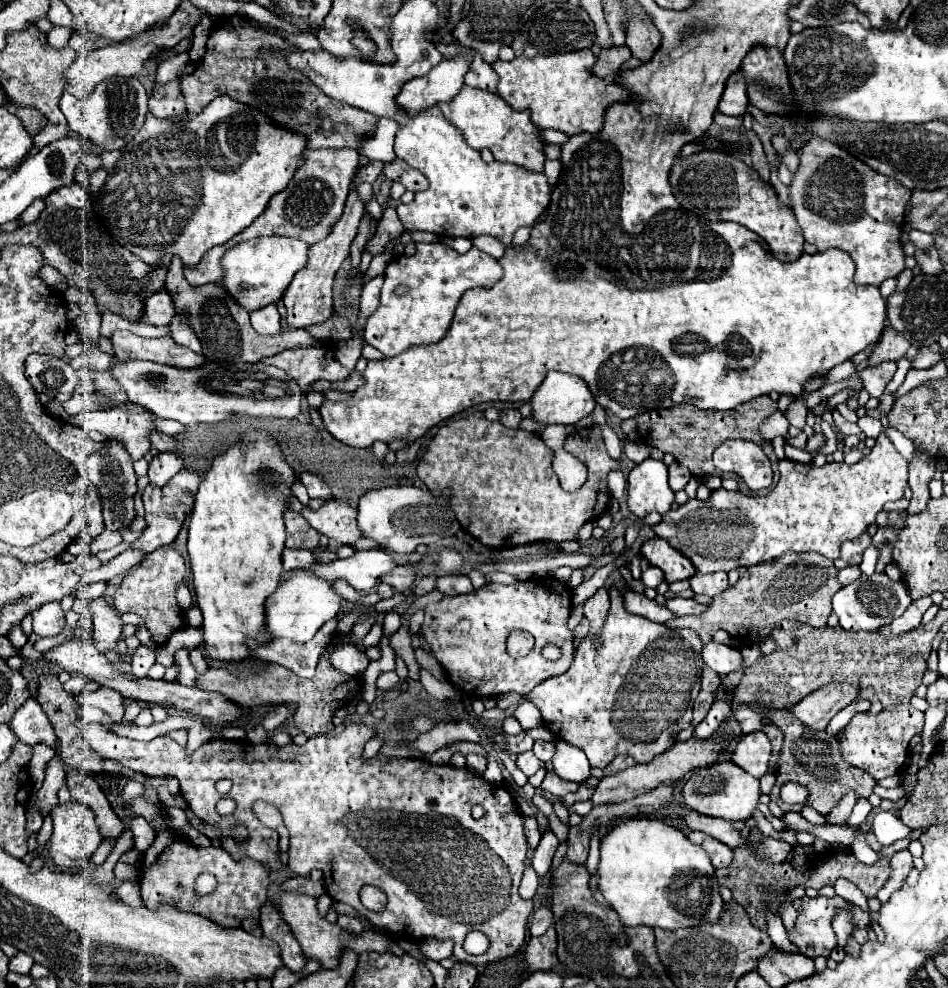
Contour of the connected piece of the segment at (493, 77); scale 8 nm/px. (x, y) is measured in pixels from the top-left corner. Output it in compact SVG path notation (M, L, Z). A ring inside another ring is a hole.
M480 54L474 56L474 62L472 62L472 68L468 70L464 82L472 88L482 88L482 90L488 90L488 92L496 92L496 84L498 84L498 74L492 70L490 64L486 64L482 60Z

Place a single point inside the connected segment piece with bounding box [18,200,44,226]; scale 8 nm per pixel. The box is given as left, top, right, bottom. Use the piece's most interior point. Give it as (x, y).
(33, 212)

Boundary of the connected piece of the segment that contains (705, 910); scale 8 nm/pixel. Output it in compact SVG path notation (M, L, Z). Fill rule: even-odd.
M634 818L618 824L600 842L598 864L598 888L610 906L618 912L626 926L650 926L664 930L678 930L684 926L698 926L702 922L716 922L722 910L722 898L718 892L718 880L710 858L704 848L692 844L680 830L660 820Z

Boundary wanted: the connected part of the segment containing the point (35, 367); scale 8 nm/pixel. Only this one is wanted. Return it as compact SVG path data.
M42 354L26 358L26 378L36 392L44 392L50 398L58 392L72 392L78 386L78 372L68 362Z

